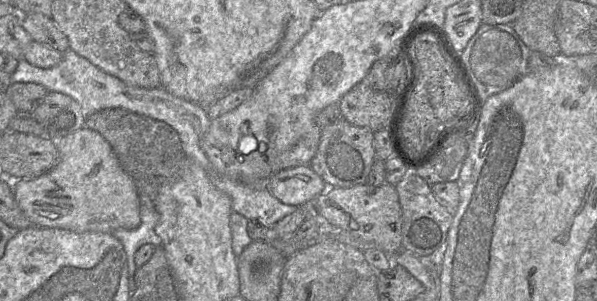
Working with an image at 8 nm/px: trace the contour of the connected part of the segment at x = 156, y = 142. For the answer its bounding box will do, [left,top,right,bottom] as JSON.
[85,108,188,210]

